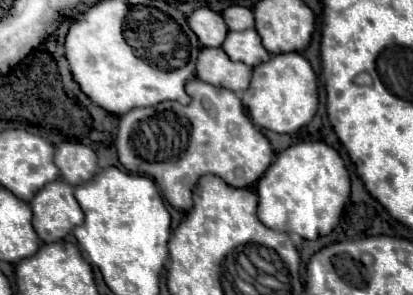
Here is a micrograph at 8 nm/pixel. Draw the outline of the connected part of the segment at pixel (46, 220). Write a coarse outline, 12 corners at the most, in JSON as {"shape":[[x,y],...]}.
{"shape":[[45,184],[29,204],[43,242],[63,240],[83,222],[73,186]]}

